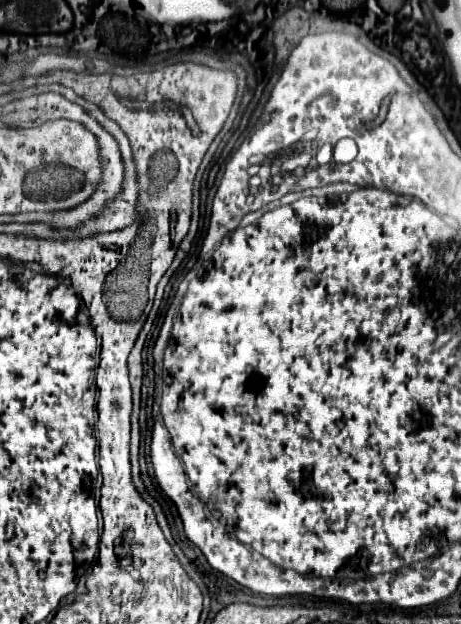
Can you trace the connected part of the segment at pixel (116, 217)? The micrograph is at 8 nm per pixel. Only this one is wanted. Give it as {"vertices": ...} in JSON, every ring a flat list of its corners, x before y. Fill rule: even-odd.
{"vertices":[[87,102,87,106,83,106,97,122,103,124,105,130,109,130,115,140,119,142,121,154,123,154,123,162,125,162,125,182,123,182,123,192,119,194,119,198,115,198,115,202,111,202,103,216,95,222,87,222,81,228,75,228,75,232,83,238,87,236,95,236,101,232,113,232,113,230,123,230,127,226,131,226,137,220,137,198,139,198,139,182,135,178,135,162,133,162,133,150,129,144,129,138,123,134,123,130,119,128,117,122,109,120,103,110,91,102]]}

